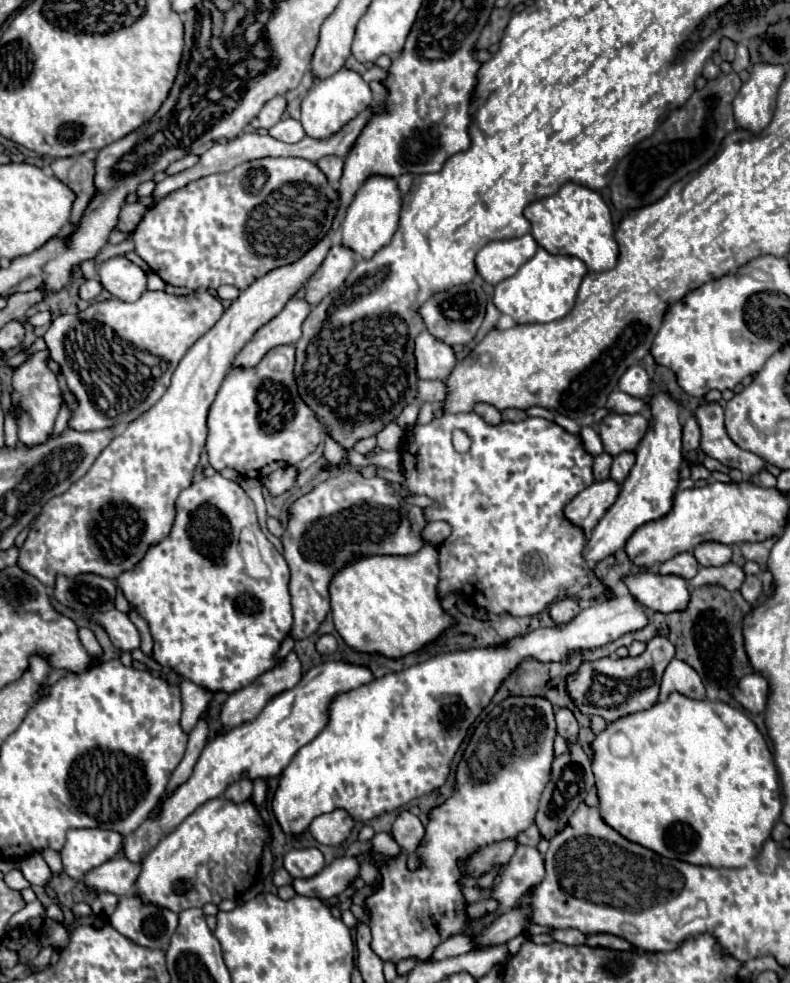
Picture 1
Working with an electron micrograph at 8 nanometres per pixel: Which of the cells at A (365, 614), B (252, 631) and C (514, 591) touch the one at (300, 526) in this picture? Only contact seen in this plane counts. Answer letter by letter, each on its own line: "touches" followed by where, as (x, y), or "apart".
A: touches (363, 554)
B: touches (289, 592)
C: touches (424, 517)

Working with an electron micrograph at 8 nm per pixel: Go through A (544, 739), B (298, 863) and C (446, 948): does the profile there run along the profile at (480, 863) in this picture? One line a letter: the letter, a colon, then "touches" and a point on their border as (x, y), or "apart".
A: touches (477, 849)
B: apart
C: apart

